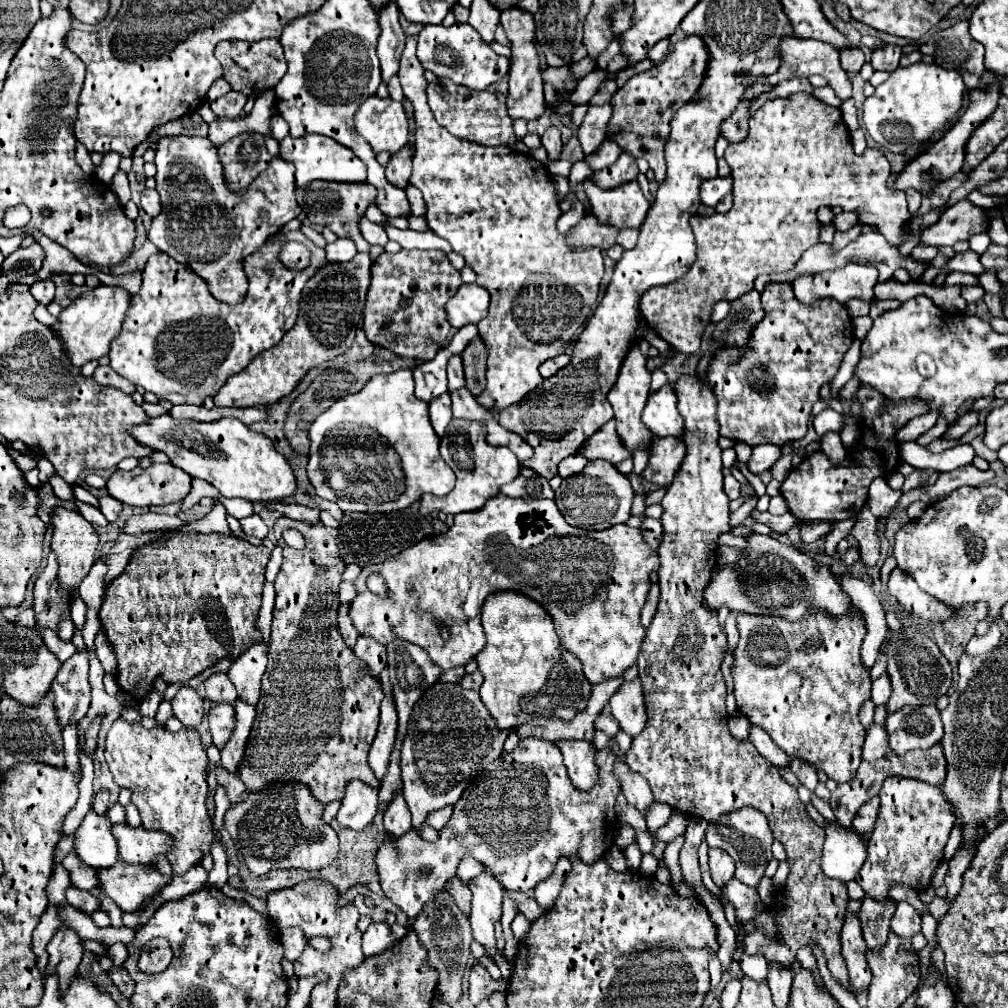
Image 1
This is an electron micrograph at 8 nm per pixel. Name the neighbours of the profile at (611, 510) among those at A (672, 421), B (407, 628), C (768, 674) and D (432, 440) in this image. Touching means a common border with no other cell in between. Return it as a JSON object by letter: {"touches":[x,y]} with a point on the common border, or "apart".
{"A":"apart","B":{"touches":[581,527]},"C":"apart","D":"apart"}

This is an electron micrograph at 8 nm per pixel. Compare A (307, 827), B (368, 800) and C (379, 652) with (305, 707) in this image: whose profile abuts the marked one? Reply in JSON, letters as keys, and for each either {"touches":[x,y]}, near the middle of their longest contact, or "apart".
{"A":{"touches":[286,782]},"B":{"touches":[359,780]},"C":{"touches":[364,664]}}

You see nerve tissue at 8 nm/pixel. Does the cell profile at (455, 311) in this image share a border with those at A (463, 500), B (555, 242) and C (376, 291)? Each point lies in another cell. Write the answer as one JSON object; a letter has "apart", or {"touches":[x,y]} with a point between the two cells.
{"A":"apart","B":{"touches":[489,299]},"C":{"touches":[445,305]}}

